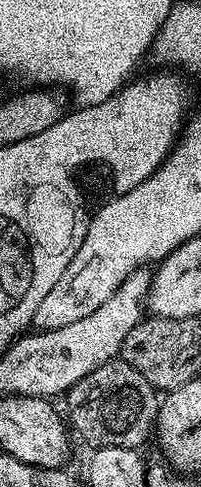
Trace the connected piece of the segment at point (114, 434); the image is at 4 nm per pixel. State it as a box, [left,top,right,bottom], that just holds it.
[64,360,160,450]

